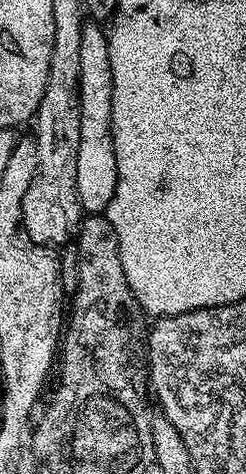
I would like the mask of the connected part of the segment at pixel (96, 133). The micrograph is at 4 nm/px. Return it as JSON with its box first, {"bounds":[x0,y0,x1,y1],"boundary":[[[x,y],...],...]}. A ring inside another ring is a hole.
{"bounds":[77,23,116,215],"boundary":[[[84,23],[80,45],[78,108],[80,109],[80,149],[77,150],[77,194],[84,213],[100,215],[116,192],[116,155],[111,138],[113,74],[109,63],[106,31],[98,23]]]}

